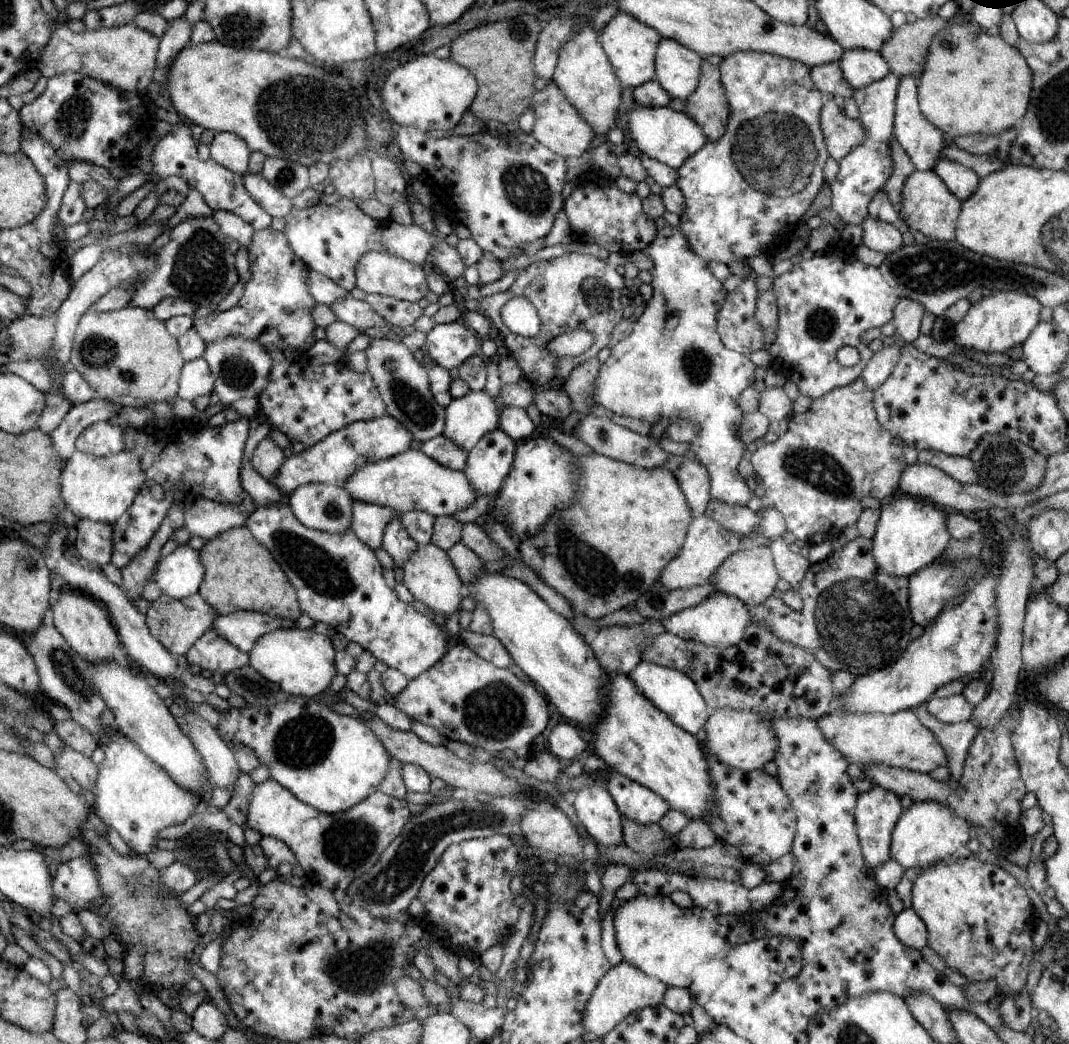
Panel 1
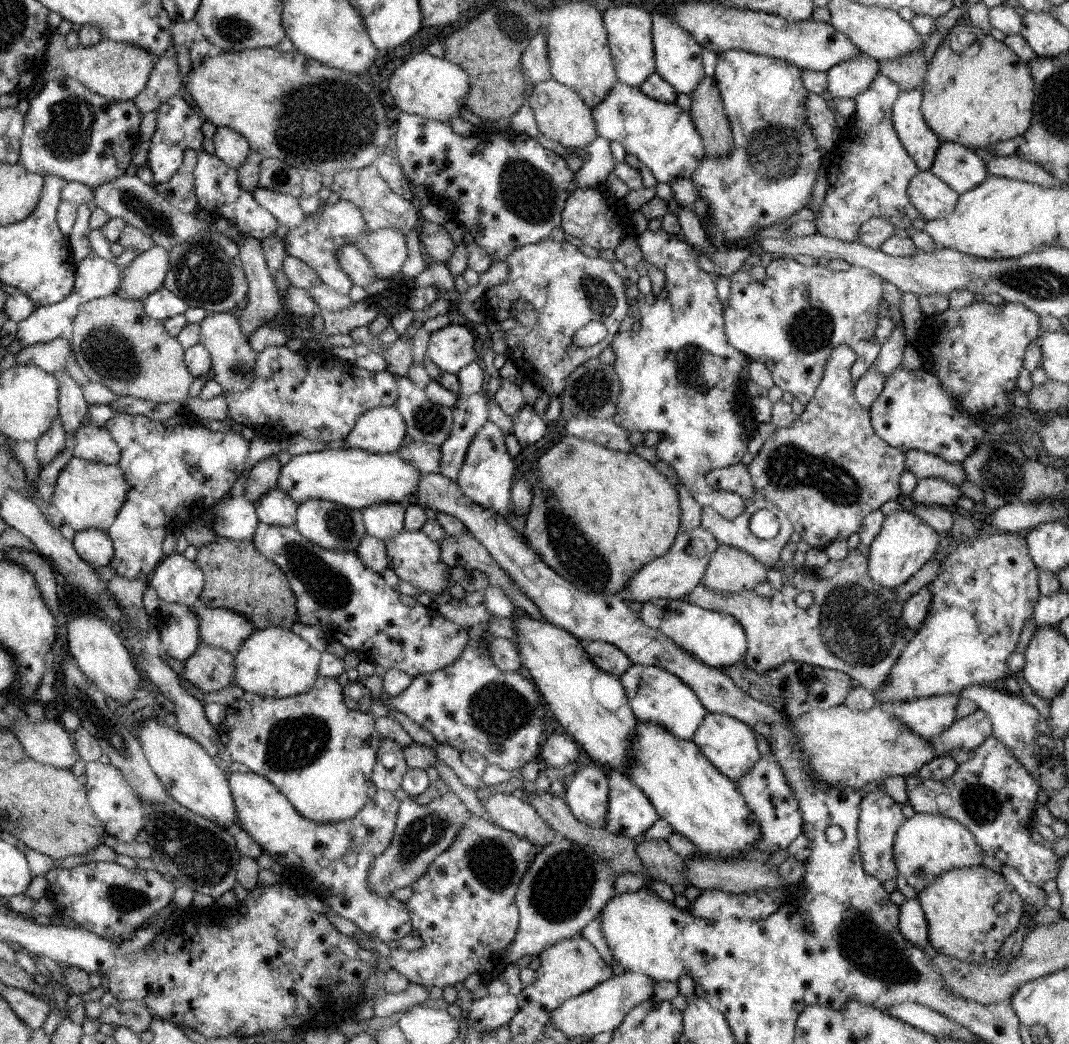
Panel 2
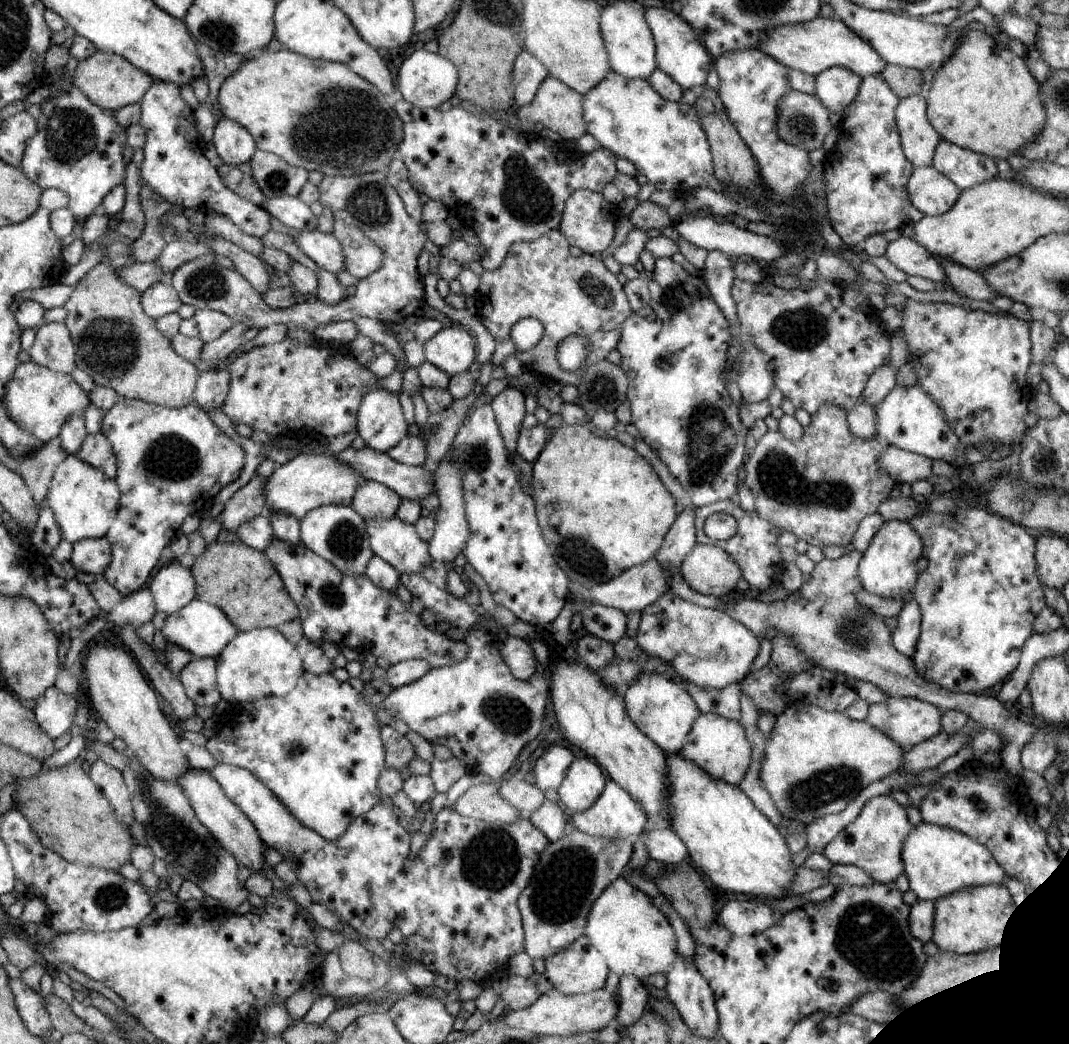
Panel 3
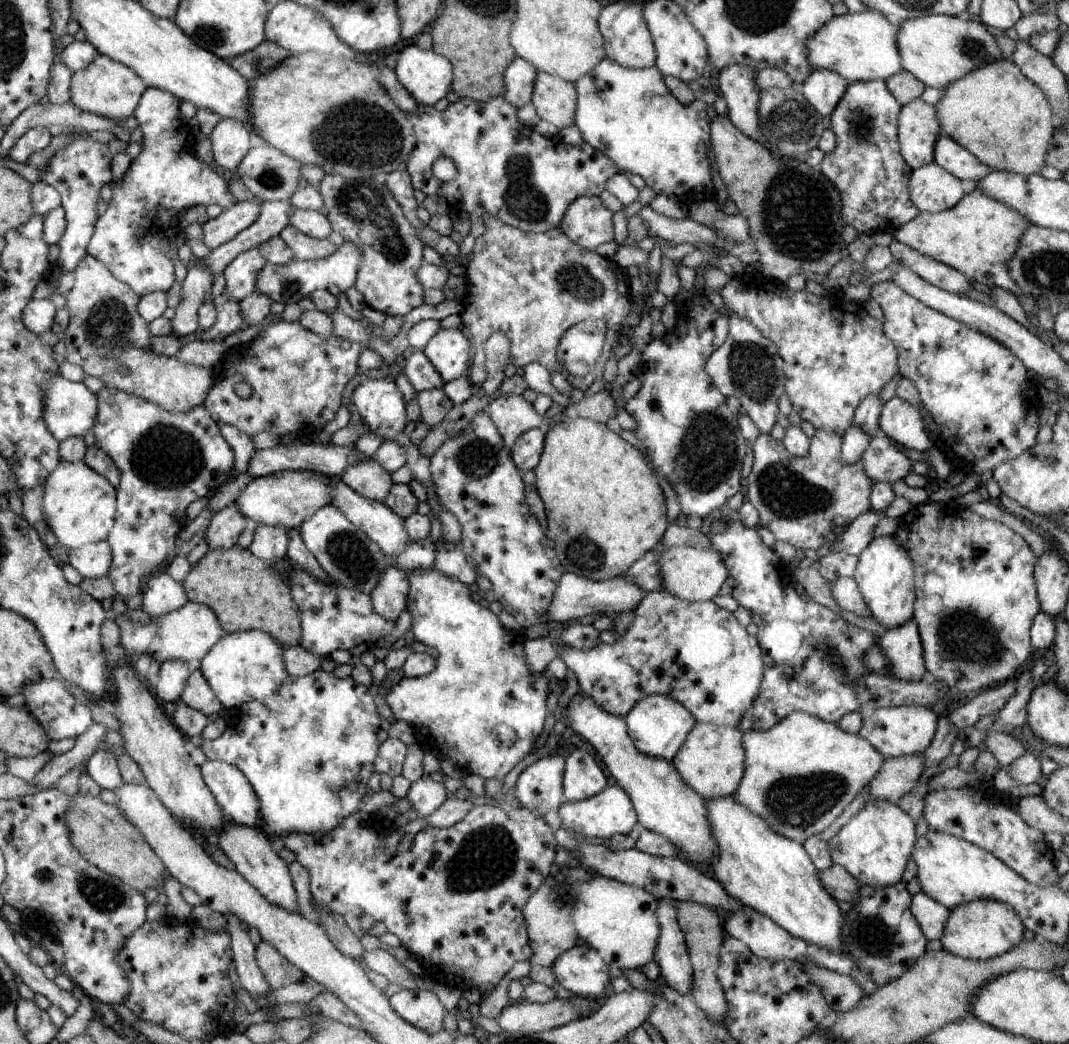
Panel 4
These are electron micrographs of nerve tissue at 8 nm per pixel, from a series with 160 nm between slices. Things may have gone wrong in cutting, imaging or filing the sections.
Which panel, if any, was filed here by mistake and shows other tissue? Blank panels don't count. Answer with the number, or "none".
none

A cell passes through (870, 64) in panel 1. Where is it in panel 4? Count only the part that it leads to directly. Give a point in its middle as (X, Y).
(823, 90)

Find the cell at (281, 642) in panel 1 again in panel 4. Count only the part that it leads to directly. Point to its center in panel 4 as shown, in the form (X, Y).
(245, 666)

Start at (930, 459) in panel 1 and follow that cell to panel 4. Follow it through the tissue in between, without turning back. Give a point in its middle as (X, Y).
(885, 462)

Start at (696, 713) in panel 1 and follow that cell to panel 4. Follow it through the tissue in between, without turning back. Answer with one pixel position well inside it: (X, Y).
(658, 725)

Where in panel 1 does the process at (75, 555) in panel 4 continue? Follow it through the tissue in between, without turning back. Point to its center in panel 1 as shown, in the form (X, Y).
(93, 539)

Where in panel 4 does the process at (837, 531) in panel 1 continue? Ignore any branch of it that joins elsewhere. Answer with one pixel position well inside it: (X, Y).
(802, 500)

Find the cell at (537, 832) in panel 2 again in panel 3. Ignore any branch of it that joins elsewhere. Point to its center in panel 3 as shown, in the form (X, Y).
(484, 803)

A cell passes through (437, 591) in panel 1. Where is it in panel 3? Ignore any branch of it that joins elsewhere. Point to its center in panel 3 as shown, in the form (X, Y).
(398, 543)

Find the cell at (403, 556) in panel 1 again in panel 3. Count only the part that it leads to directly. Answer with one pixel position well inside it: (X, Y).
(374, 501)

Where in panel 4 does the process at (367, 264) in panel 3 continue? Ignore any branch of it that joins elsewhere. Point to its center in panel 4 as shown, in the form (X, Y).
(287, 285)

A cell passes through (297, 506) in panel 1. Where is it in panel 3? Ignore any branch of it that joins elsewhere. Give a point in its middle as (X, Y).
(338, 533)

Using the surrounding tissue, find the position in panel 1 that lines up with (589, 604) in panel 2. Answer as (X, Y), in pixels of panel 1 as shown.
(589, 604)

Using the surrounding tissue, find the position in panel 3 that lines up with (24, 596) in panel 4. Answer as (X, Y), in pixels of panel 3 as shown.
(24, 596)

